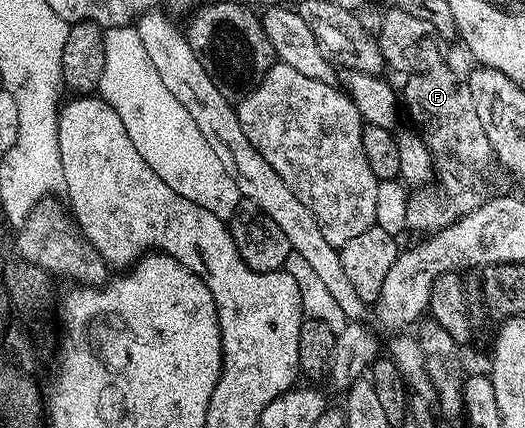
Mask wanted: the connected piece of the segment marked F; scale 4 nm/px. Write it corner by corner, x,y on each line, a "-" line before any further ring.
432,66
415,74
405,84
404,94
408,97
408,110
413,120
424,125
424,145
436,161
434,174
440,177
444,198
436,194
409,193
405,224
409,231
435,232
445,230
489,197
488,169
494,166
494,155
490,140
486,140
486,128
482,128
482,120
478,120
467,81
448,66

